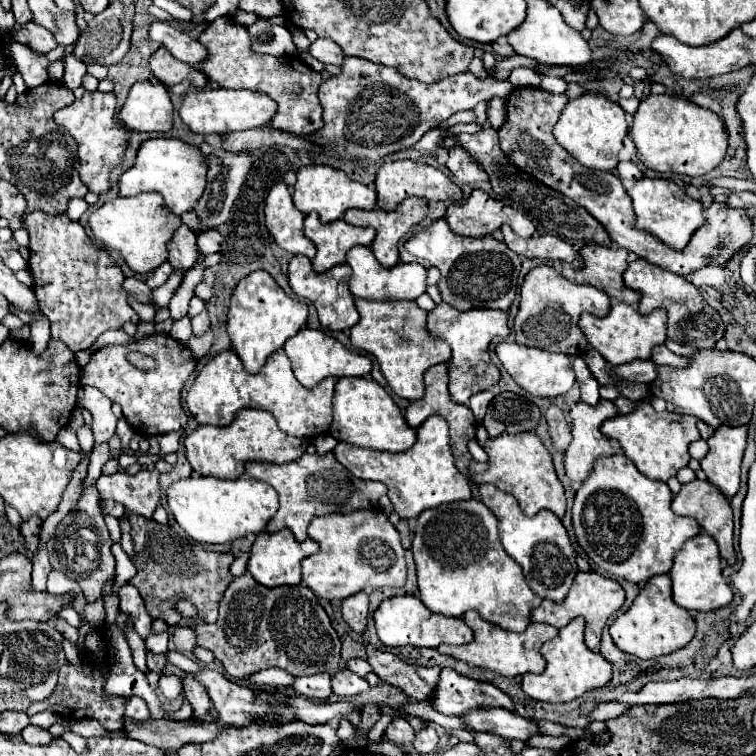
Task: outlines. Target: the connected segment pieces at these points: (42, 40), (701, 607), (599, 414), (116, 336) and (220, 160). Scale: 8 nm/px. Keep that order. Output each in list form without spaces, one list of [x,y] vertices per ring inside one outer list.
[[[27,23],[27,25],[15,27],[15,29],[17,29],[17,33],[15,33],[17,41],[23,45],[29,45],[37,53],[45,55],[57,47],[57,41],[53,41],[53,33],[45,31],[45,27],[41,27],[37,23]]]
[[[699,533],[681,547],[669,575],[673,579],[673,601],[687,611],[713,611],[733,601],[733,591],[721,573],[717,543],[707,533]]]
[[[601,399],[597,405],[587,405],[587,403],[575,403],[571,407],[571,419],[573,419],[573,425],[571,425],[571,433],[573,433],[573,439],[565,451],[565,471],[567,471],[567,477],[571,479],[573,483],[573,489],[577,489],[587,477],[589,473],[593,471],[593,465],[597,459],[601,457],[609,457],[609,455],[617,455],[621,453],[621,445],[615,441],[615,439],[609,439],[605,437],[599,427],[603,421],[615,417],[619,411],[617,407],[613,405],[613,401],[605,401]]]
[[[113,329],[113,331],[105,331],[105,335],[101,335],[95,343],[93,343],[93,347],[89,349],[89,353],[93,353],[93,351],[97,351],[99,347],[103,347],[103,345],[123,345],[123,343],[129,343],[131,341],[131,337],[123,331],[123,329]]]
[[[201,143],[199,149],[205,155],[209,175],[207,175],[207,189],[205,189],[205,193],[201,195],[201,199],[197,201],[197,205],[193,209],[193,213],[199,217],[199,223],[201,223],[201,227],[195,231],[195,235],[201,235],[203,231],[219,227],[219,225],[229,221],[231,207],[233,207],[235,199],[239,197],[239,191],[241,191],[241,185],[245,181],[247,171],[253,165],[253,159],[249,155],[245,155],[245,153],[239,153],[239,155],[229,153],[229,151],[223,151],[223,149],[215,149],[215,147],[207,145],[207,143]]]

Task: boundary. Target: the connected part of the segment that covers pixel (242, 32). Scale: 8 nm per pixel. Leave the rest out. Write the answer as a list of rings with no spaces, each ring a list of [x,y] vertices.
[[[215,19],[209,23],[199,35],[199,43],[209,51],[207,59],[201,61],[201,71],[211,83],[229,89],[257,89],[267,93],[279,105],[269,127],[295,135],[311,135],[323,127],[323,111],[317,99],[317,89],[323,79],[320,73],[307,67],[301,59],[271,57],[253,51],[247,27],[235,23],[233,19]]]

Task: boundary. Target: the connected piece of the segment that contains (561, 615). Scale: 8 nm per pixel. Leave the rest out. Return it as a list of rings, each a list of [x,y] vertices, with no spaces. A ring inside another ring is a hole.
[[[593,571],[589,573],[577,573],[575,581],[573,581],[573,587],[569,591],[569,595],[565,597],[563,603],[553,603],[553,601],[541,601],[541,605],[537,609],[531,611],[531,621],[537,621],[537,623],[547,623],[547,625],[553,625],[557,629],[565,627],[571,619],[575,617],[583,617],[585,619],[585,643],[591,651],[597,651],[599,643],[601,643],[601,631],[607,623],[607,619],[619,611],[619,607],[623,605],[625,601],[625,591],[623,587],[613,581],[613,579],[607,579],[603,575],[597,575]]]

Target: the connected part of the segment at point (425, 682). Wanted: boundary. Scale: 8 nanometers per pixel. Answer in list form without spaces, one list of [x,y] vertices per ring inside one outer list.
[[[365,645],[365,651],[373,673],[377,673],[385,683],[405,691],[415,701],[423,703],[425,699],[429,699],[441,667],[413,667],[399,655],[375,649],[373,645]]]

